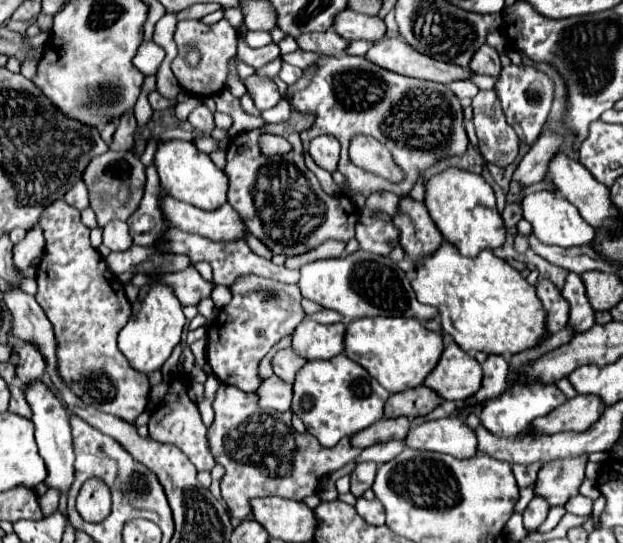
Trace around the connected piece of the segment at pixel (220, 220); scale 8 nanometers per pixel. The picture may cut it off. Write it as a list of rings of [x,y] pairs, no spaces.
[[[165,195],[161,209],[177,229],[197,233],[211,241],[239,241],[247,235],[243,219],[235,213],[235,209],[231,209],[229,203],[221,205],[217,211],[203,211]]]

